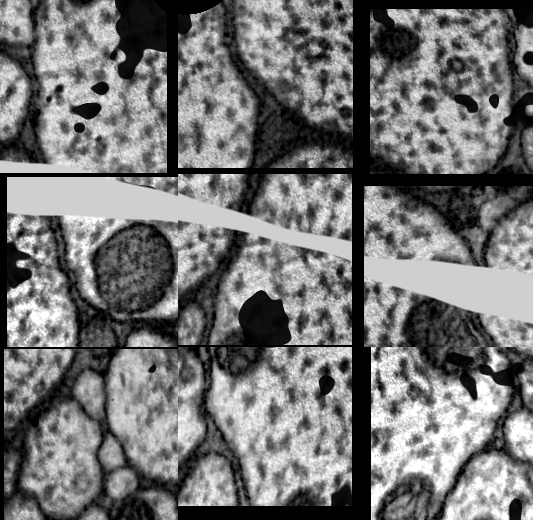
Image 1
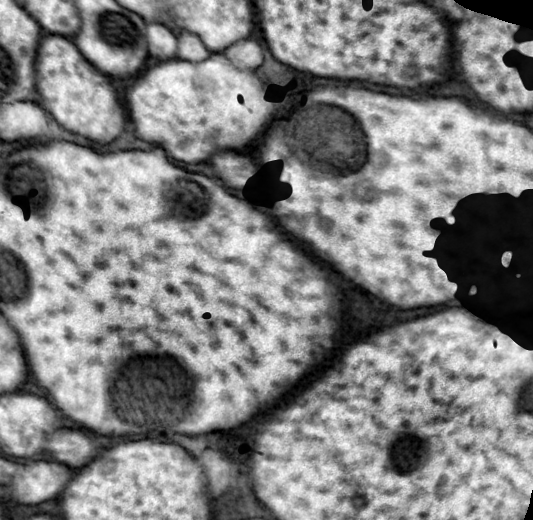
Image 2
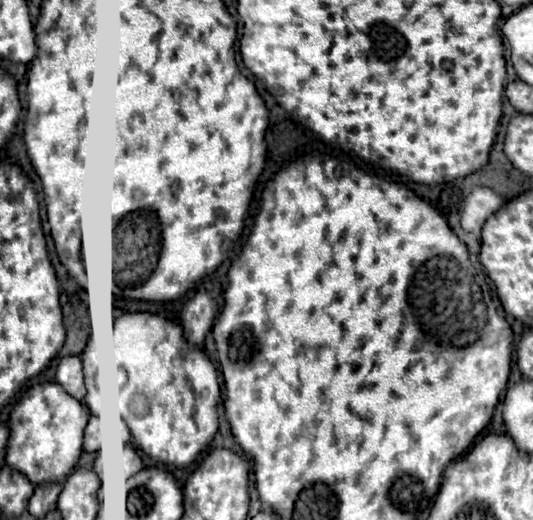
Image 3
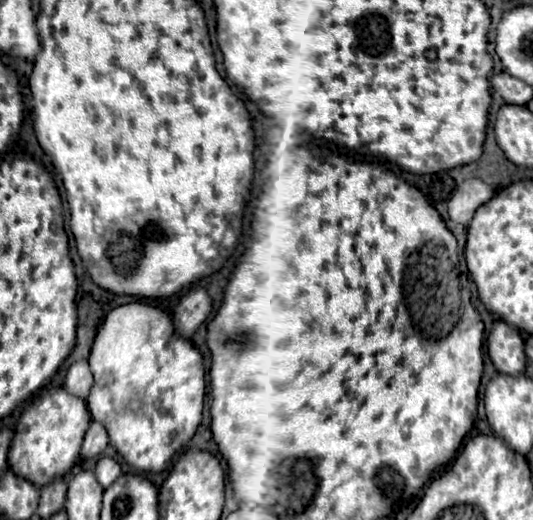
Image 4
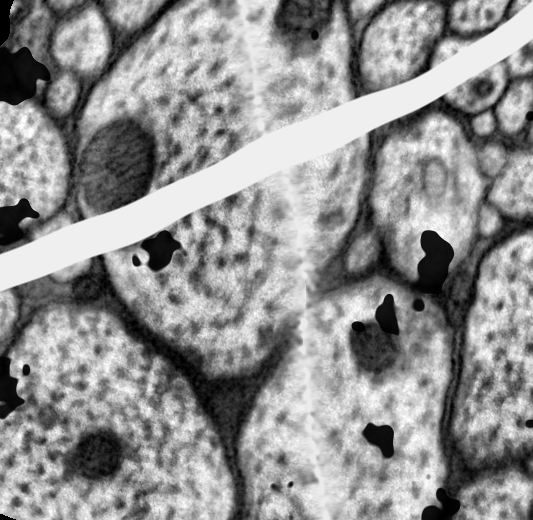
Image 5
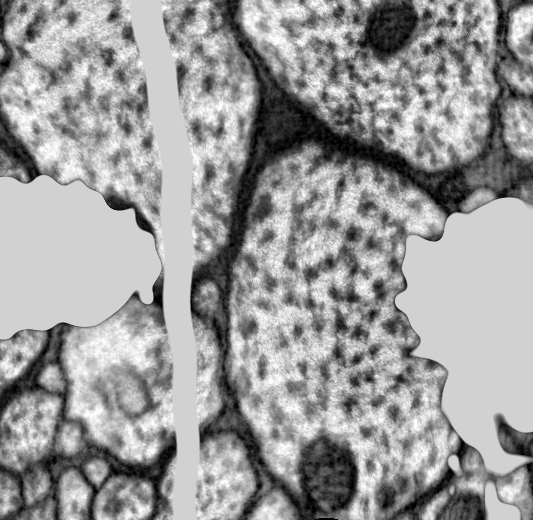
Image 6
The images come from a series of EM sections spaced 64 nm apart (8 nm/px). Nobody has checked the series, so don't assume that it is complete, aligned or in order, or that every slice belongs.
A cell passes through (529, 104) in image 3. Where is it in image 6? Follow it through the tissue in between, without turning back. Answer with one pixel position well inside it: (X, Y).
(523, 78)

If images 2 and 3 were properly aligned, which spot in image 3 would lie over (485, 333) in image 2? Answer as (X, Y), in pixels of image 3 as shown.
(256, 26)

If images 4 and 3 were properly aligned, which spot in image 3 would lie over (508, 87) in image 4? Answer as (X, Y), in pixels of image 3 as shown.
(521, 90)

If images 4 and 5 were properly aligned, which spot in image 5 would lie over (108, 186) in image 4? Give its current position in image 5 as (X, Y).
(400, 401)

